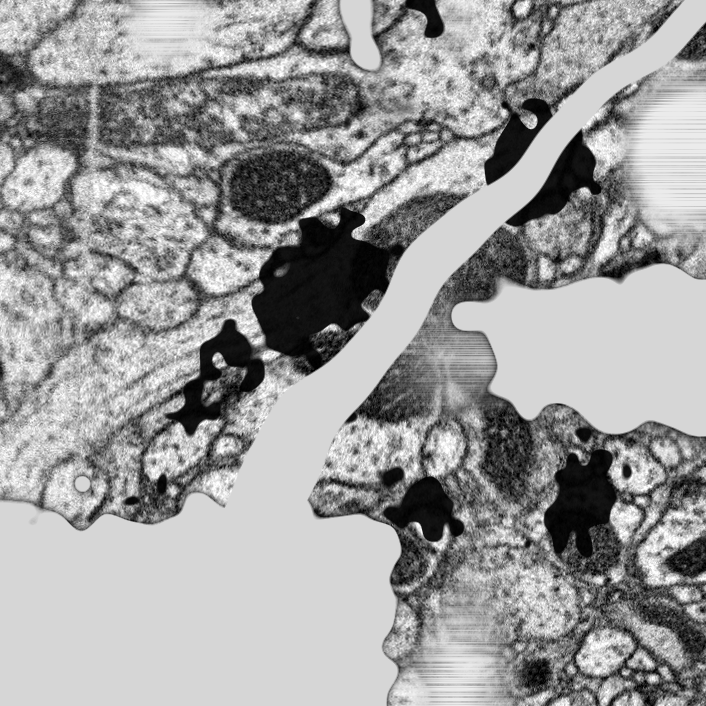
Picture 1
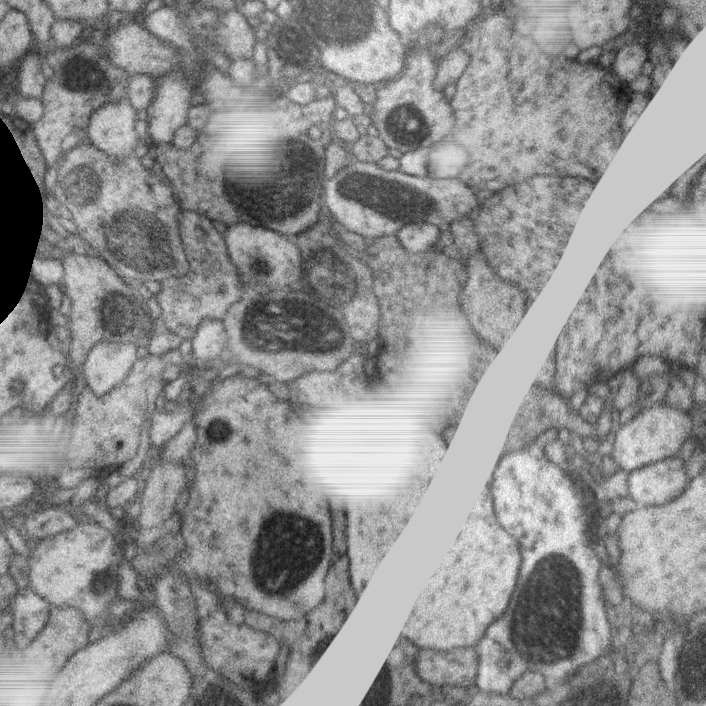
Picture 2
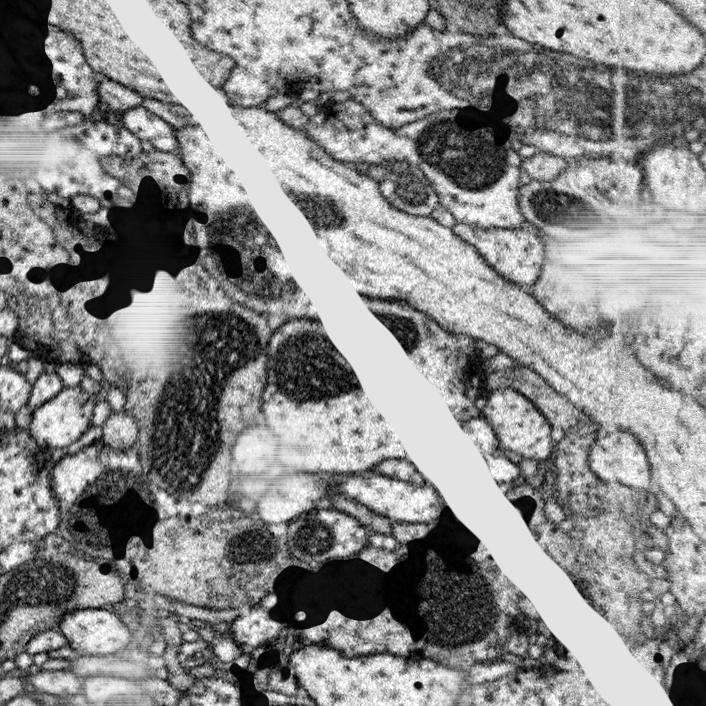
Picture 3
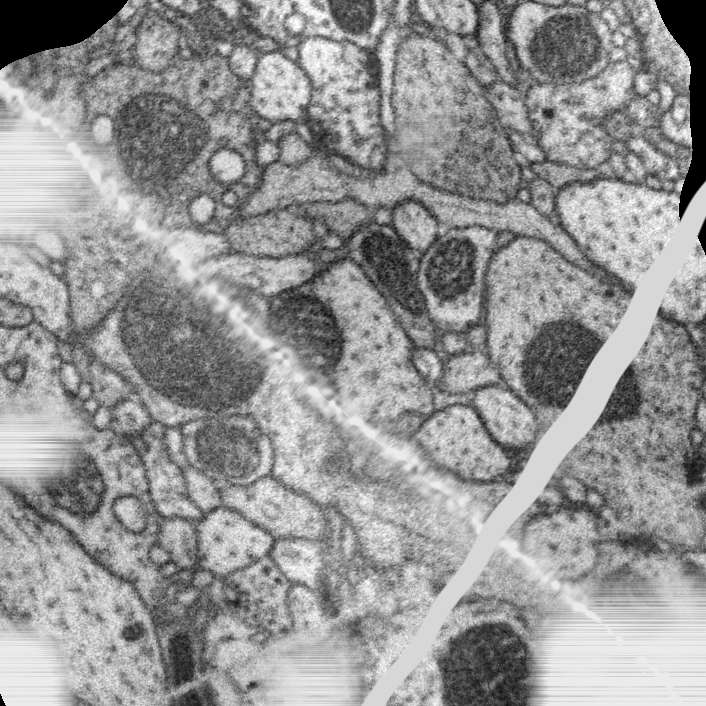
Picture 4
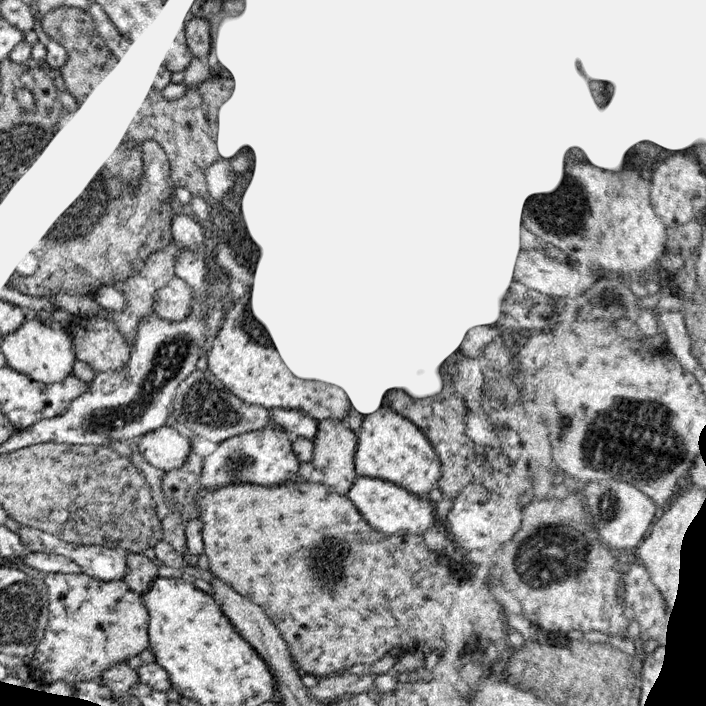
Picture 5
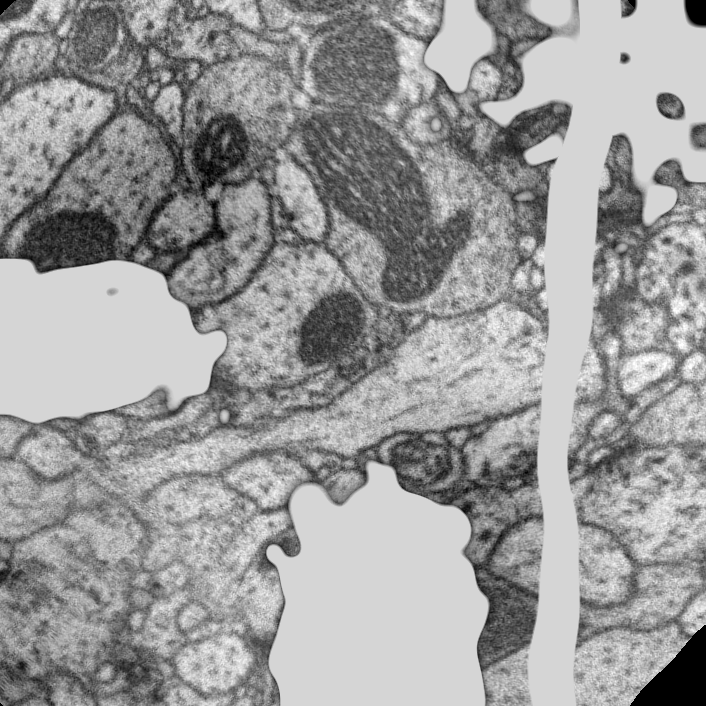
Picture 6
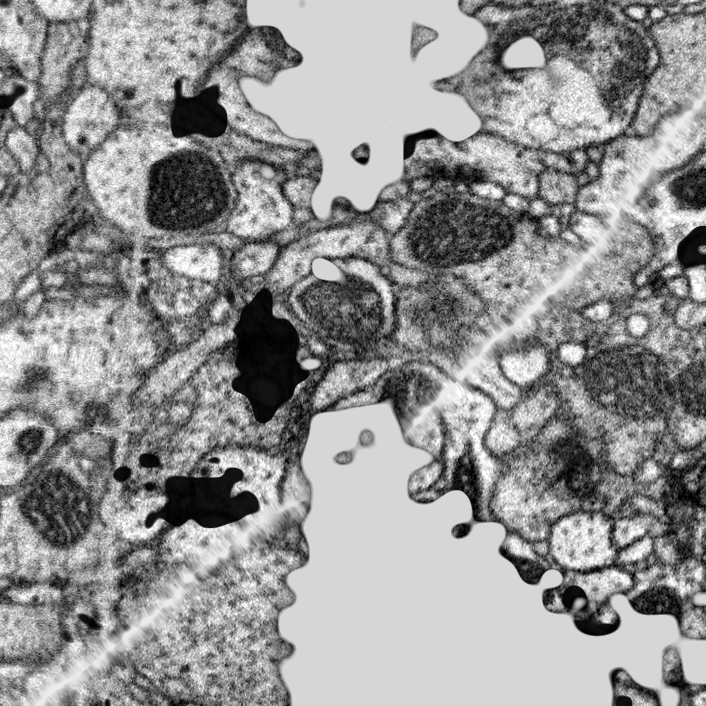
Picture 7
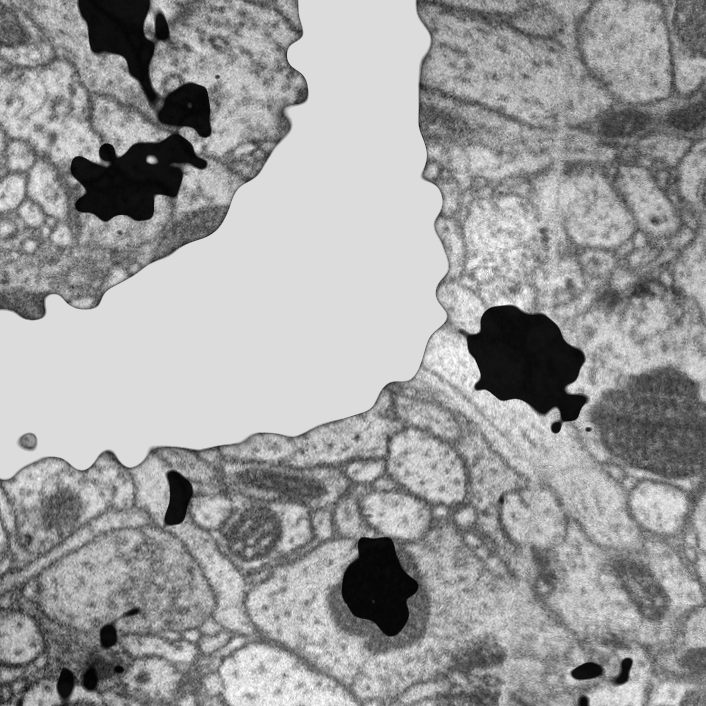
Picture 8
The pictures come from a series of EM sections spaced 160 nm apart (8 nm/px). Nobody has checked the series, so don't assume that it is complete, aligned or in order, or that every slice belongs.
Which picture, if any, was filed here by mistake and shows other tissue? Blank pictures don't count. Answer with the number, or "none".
2

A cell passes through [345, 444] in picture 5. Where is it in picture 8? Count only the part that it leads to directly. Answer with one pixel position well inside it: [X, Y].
[346, 515]

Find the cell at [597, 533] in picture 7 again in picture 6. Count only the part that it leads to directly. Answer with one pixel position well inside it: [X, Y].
[475, 81]

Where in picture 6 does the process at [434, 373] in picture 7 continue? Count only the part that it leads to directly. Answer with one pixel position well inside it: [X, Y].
[306, 309]

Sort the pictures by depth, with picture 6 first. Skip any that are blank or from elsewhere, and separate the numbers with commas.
6, 3, 1, 8, 4, 5, 7

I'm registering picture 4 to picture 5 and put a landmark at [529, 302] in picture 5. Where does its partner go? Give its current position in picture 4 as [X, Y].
[323, 586]

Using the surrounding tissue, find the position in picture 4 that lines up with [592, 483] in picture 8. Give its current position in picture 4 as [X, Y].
[539, 611]

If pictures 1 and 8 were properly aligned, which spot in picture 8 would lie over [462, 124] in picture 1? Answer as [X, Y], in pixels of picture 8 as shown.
[217, 140]

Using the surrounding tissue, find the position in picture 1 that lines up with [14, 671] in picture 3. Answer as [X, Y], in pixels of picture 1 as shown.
[665, 688]

